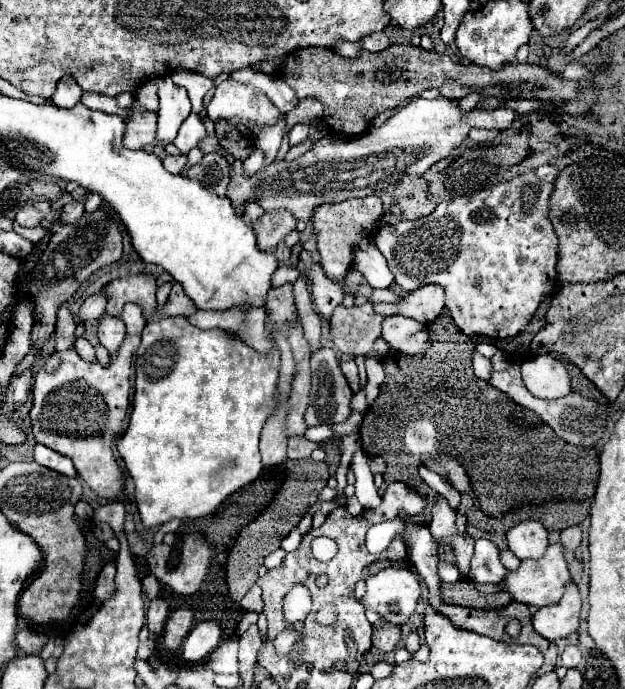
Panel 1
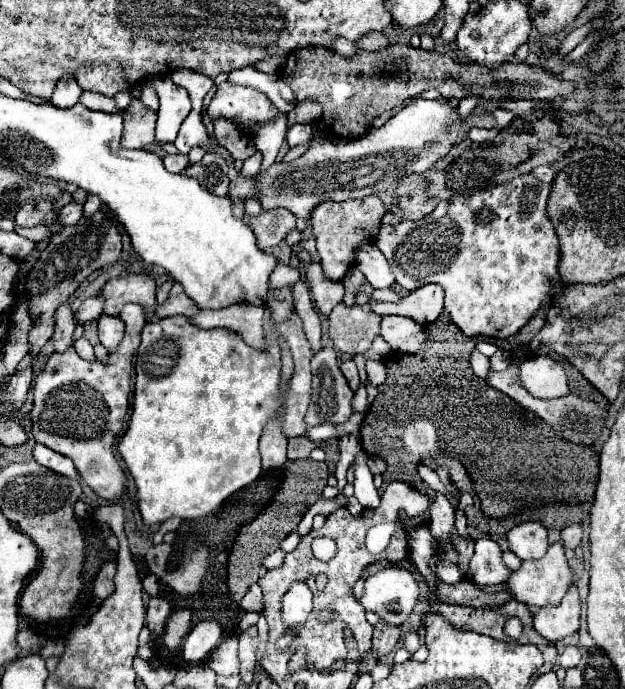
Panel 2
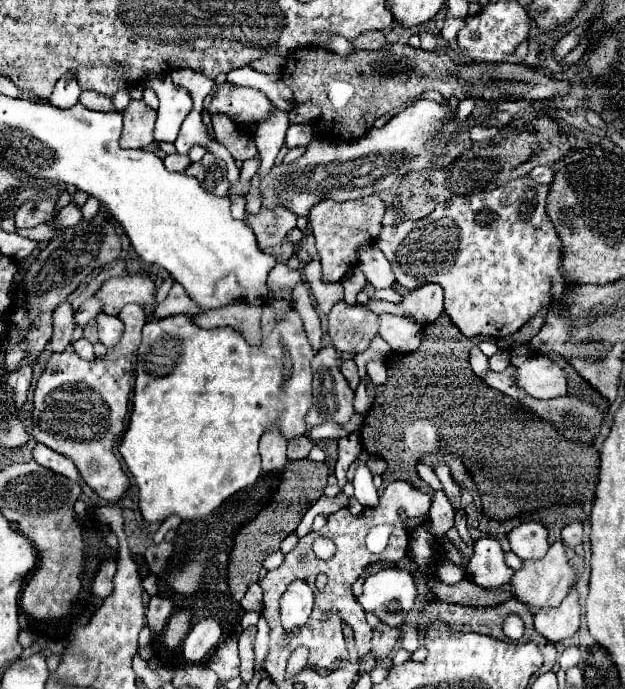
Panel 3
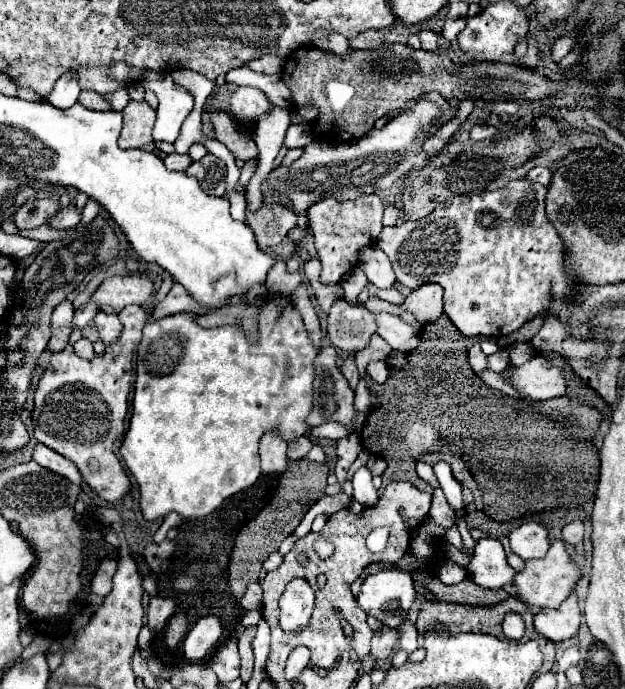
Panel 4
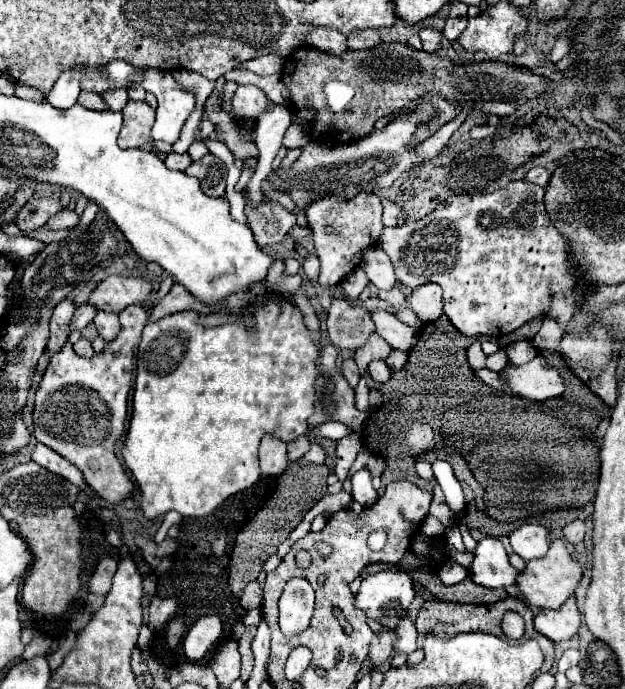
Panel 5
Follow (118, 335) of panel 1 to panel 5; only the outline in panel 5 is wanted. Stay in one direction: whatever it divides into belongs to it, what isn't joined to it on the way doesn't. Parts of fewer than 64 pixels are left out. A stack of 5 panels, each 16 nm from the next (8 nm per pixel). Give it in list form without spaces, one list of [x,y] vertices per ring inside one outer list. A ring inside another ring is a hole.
[[[100,310],[96,316],[94,316],[94,326],[98,328],[100,336],[108,342],[108,340],[114,340],[118,330],[120,330],[120,322],[118,322],[118,314],[116,312],[104,312]]]

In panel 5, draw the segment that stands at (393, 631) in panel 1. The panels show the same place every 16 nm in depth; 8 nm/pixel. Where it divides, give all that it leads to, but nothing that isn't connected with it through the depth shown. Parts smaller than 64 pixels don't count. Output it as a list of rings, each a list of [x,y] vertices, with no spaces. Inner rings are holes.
[[[384,628],[384,632],[380,636],[376,636],[372,640],[370,654],[368,654],[368,658],[372,662],[372,670],[382,666],[386,660],[390,660],[390,656],[392,656],[392,642],[394,642],[394,632],[386,630],[386,628]]]

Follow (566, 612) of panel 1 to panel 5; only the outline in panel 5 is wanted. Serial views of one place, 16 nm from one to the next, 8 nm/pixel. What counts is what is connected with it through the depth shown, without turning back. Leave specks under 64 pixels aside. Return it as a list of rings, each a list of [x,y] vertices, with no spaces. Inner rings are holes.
[[[572,596],[558,610],[542,610],[534,618],[534,628],[542,636],[550,638],[554,644],[564,644],[572,636],[576,636],[580,622],[582,622],[582,614],[576,606],[576,598]]]

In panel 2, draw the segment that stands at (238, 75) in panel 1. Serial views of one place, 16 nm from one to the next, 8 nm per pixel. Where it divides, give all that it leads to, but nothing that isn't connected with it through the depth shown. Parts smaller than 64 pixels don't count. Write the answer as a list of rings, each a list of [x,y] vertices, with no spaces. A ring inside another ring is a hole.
[[[247,66],[230,72],[228,80],[262,90],[281,112],[289,112],[298,104],[292,89],[279,74],[265,74]]]

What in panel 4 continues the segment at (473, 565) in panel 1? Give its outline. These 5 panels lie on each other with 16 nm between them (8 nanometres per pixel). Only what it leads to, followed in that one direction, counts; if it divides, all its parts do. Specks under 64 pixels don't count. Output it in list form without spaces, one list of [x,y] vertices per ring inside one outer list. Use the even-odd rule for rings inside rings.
[[[482,538],[474,548],[468,576],[484,588],[502,588],[512,584],[516,570],[508,564],[502,542],[496,538]]]

